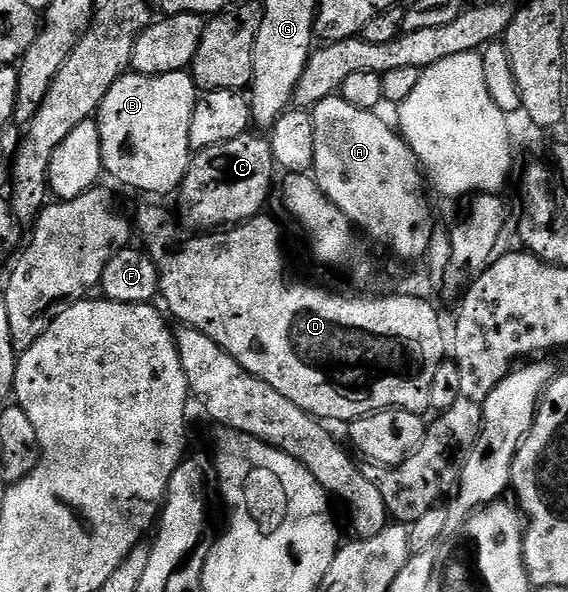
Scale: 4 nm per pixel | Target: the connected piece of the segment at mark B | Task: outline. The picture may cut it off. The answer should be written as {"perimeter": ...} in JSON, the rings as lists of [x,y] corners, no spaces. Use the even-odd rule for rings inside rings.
{"perimeter":[[[189,71],[173,72],[172,74],[160,74],[159,76],[140,76],[137,74],[127,74],[121,76],[112,86],[112,90],[108,90],[108,94],[104,94],[104,102],[96,113],[96,123],[100,130],[100,150],[102,151],[102,167],[105,175],[115,176],[122,184],[127,184],[130,188],[139,188],[142,192],[170,192],[173,193],[179,188],[182,179],[185,178],[185,172],[189,168],[190,159],[192,157],[192,149],[190,146],[190,127],[192,126],[192,114],[194,107],[198,101],[200,89],[194,83],[194,77]]]}

